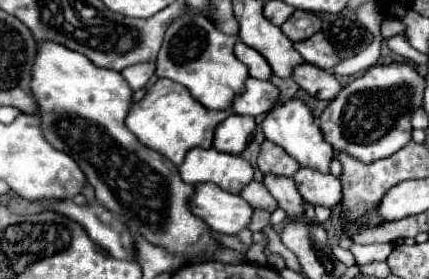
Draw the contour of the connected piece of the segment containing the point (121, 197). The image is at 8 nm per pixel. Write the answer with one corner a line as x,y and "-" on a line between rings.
41,40
37,42
37,56
31,70
31,92
37,102
37,116
41,118
43,136
51,146
63,150
79,164
79,168
95,188
99,204
103,204
127,226
135,228
151,244
163,246
173,254
183,254
187,260
201,252
211,254
219,250
215,238
211,236
211,230
207,230
201,220
195,220
191,212
187,212
187,196
191,196
191,192
195,190
193,184
183,182
177,174
175,164
171,164
159,152
139,144
139,140
127,130
125,118
131,108
133,90
127,88
127,82
117,70
99,68
79,52
73,52
49,40

